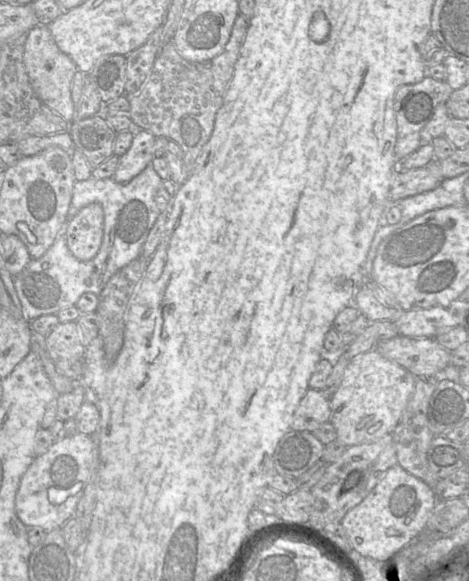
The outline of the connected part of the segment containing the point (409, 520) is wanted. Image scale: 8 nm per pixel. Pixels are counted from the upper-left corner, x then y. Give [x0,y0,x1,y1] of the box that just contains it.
[341,464,437,562]

